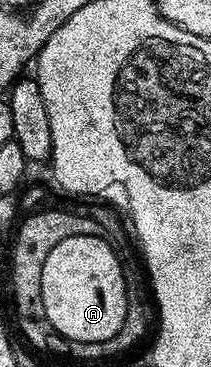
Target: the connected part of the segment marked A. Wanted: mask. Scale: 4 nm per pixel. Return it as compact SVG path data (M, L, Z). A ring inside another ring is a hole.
M75 236L74 238L66 238L62 242L58 242L58 246L54 246L54 250L50 250L50 254L46 254L46 262L42 266L42 301L45 306L45 314L43 318L48 321L54 330L65 337L68 341L77 344L89 344L95 346L100 342L104 342L108 338L114 337L118 330L121 329L123 319L126 318L127 312L127 290L130 287L129 281L124 281L124 268L120 265L120 260L116 257L116 252L107 244L104 236Z

